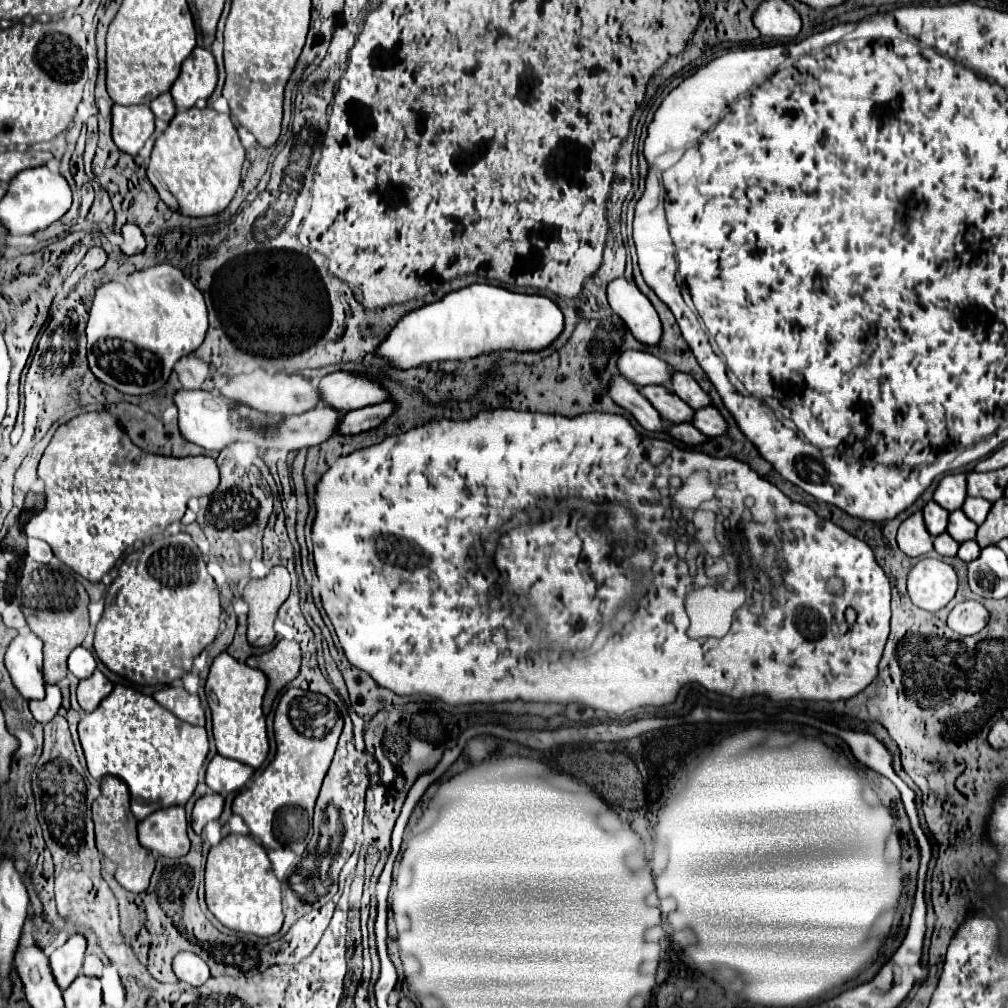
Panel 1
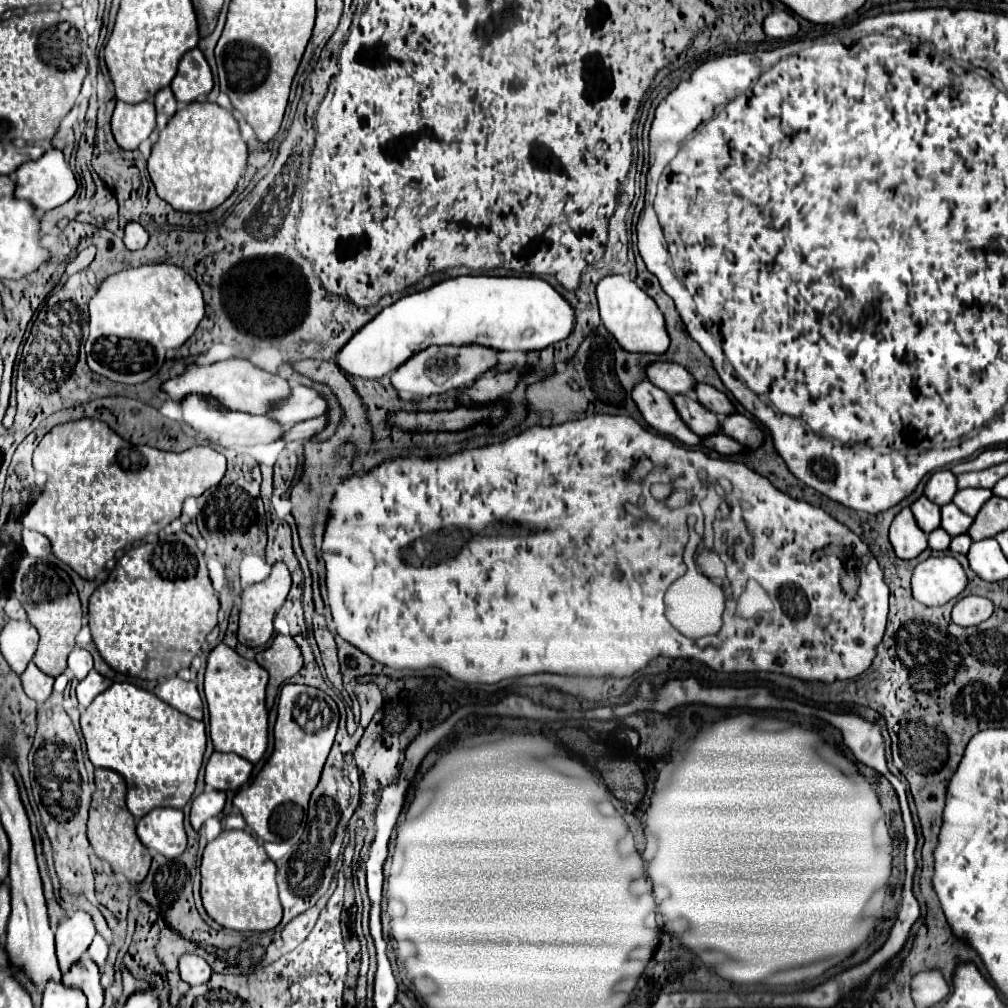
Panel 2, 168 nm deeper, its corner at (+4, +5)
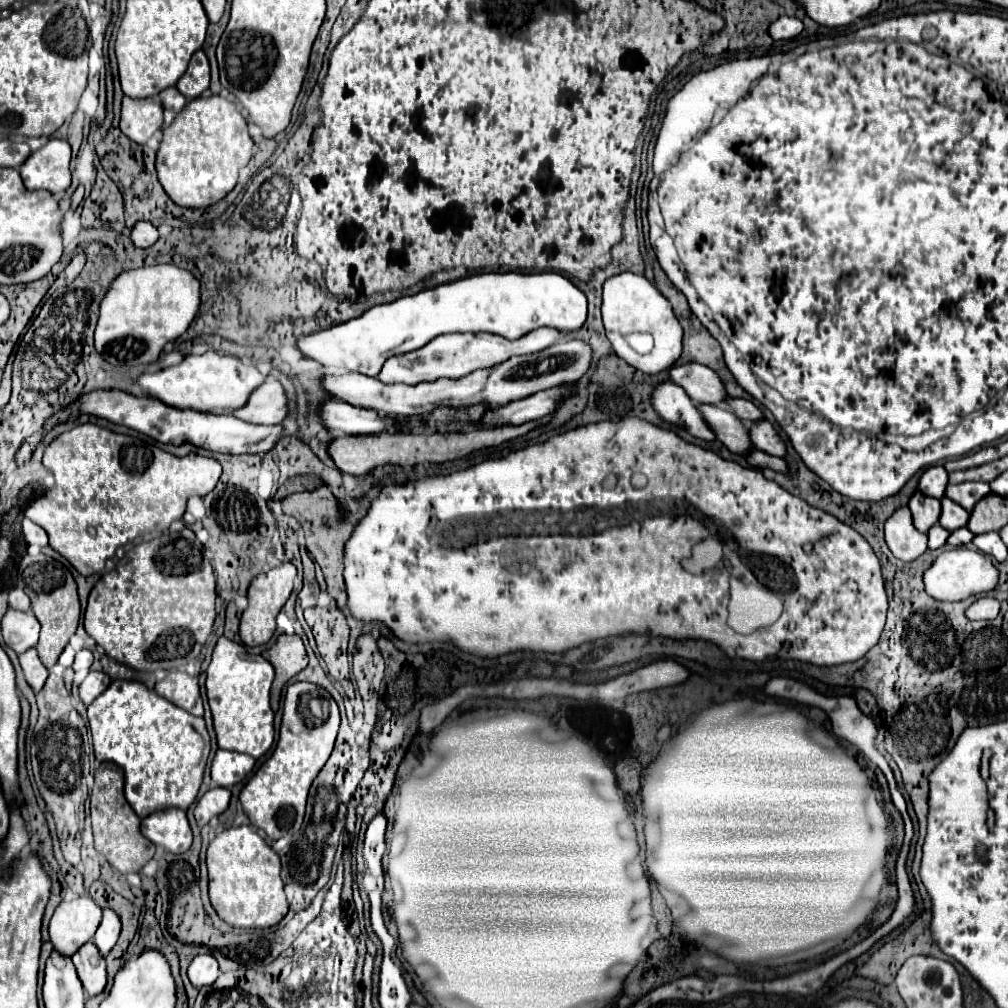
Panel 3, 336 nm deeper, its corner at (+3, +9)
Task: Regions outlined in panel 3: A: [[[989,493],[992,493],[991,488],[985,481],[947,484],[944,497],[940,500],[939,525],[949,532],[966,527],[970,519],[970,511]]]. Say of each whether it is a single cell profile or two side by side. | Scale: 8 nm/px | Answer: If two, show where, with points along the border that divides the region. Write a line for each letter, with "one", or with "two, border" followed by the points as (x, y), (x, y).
A: two, border (944, 497), (951, 498), (969, 511)

